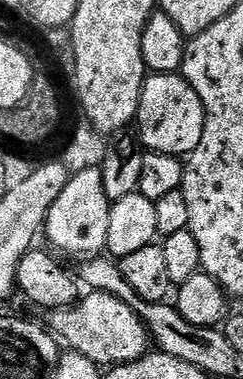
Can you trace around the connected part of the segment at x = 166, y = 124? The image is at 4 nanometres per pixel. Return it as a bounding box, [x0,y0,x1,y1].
[137,74,206,157]

